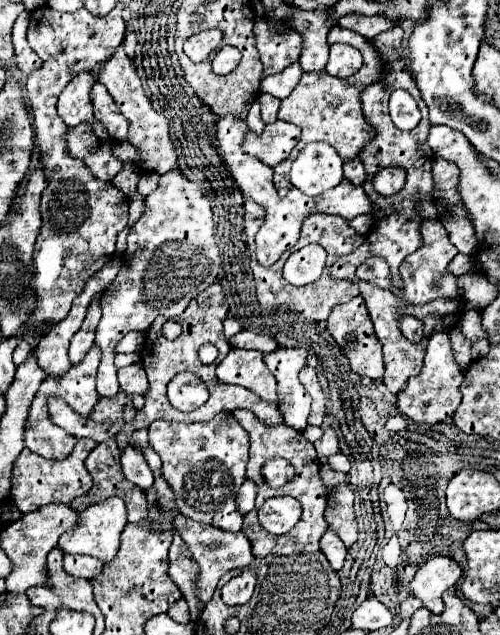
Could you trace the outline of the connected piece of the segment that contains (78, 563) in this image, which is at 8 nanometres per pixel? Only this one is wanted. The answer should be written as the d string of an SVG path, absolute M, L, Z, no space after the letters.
M65 554L63 556L63 566L65 572L77 578L85 578L85 580L93 580L95 576L99 576L103 562L99 562L97 558L91 556L79 556L79 554Z

